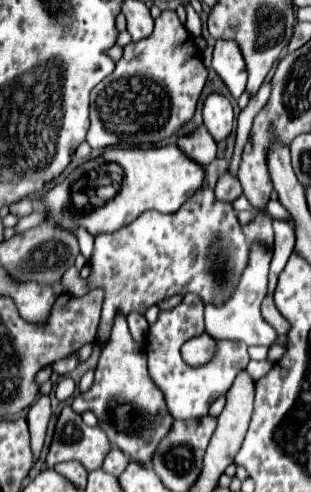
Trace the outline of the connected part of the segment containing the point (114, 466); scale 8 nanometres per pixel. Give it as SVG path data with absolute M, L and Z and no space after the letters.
M111 446L111 450L109 450L109 454L107 454L107 458L105 458L105 462L103 462L103 470L107 472L107 474L113 474L113 476L119 476L121 472L123 472L123 468L127 466L127 456L121 452L121 450L115 450L115 446Z

